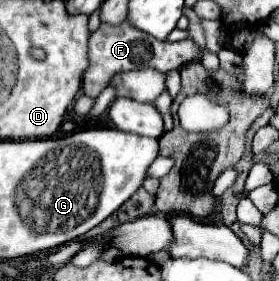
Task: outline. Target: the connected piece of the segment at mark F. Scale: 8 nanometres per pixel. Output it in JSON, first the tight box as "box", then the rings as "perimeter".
{"box":[84,21,202,99],"perimeter":[[[124,21],[120,25],[102,23],[90,39],[90,67],[84,73],[84,95],[95,99],[109,84],[113,76],[122,71],[132,71],[138,67],[154,67],[162,73],[168,73],[172,69],[180,69],[192,61],[198,61],[202,57],[202,49],[192,39],[182,39],[178,43],[166,43],[152,39],[152,35],[144,35],[144,31],[138,31],[132,27],[132,23]]]}

